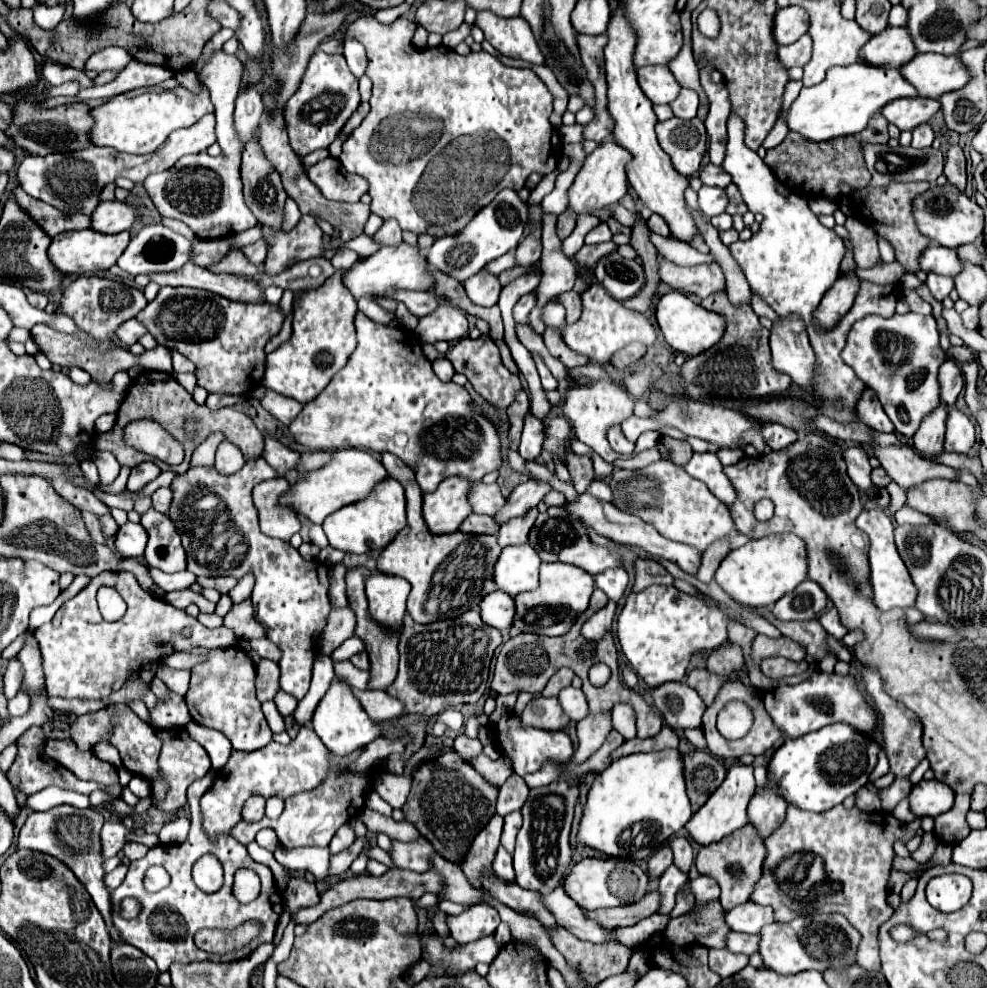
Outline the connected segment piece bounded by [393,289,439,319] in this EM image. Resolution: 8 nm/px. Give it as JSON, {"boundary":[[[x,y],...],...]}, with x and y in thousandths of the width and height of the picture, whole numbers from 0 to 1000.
{"boundary":[[[404,295],[404,297],[400,297],[400,301],[398,301],[400,305],[406,305],[406,307],[410,307],[412,309],[412,313],[420,319],[420,321],[431,321],[431,319],[435,319],[435,317],[439,317],[443,311],[445,311],[445,305],[443,305],[443,301],[441,301],[441,297],[439,295],[433,295],[433,297],[425,297],[425,295]]]}

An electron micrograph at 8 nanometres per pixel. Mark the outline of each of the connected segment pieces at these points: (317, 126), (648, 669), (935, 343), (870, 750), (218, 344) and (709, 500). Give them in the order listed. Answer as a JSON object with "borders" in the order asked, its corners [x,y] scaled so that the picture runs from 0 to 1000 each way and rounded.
{"borders":[[[[321,50],[321,54],[313,62],[313,68],[307,76],[301,94],[291,102],[291,110],[289,110],[291,135],[297,153],[303,159],[307,159],[319,151],[333,149],[341,139],[341,135],[352,124],[352,120],[356,118],[356,114],[364,108],[364,104],[366,100],[364,100],[362,78],[354,72],[350,58],[333,56]]],[[[660,592],[649,600],[637,600],[625,624],[625,647],[639,675],[658,695],[676,689],[690,689],[700,663],[710,657],[724,657],[737,649],[739,627],[712,608],[686,600],[682,592]]],[[[907,317],[901,323],[878,319],[862,331],[852,359],[856,369],[860,369],[866,380],[889,398],[897,418],[907,430],[907,436],[915,442],[925,442],[933,424],[951,410],[949,373],[961,363],[961,359],[951,351],[951,337],[943,319]]],[[[856,732],[836,734],[830,740],[818,742],[807,748],[797,748],[789,758],[785,758],[777,784],[785,786],[789,803],[795,811],[824,823],[834,823],[868,803],[880,793],[880,782],[889,774],[889,762],[893,754],[882,746],[868,742]]],[[[163,290],[157,305],[153,305],[141,319],[151,337],[157,341],[161,349],[181,355],[191,365],[200,369],[200,388],[208,392],[212,398],[236,398],[236,400],[250,400],[256,396],[256,380],[258,392],[262,392],[268,380],[268,349],[275,341],[279,341],[287,329],[287,319],[281,309],[275,307],[242,307],[232,305],[224,299],[194,293],[194,290]]],[[[670,465],[643,477],[623,475],[617,493],[621,497],[623,513],[649,523],[653,529],[662,531],[672,544],[680,548],[706,554],[708,558],[714,558],[722,548],[728,548],[733,544],[739,546],[741,556],[751,554],[759,548],[759,544],[745,535],[739,515],[724,501],[720,501],[710,487],[702,485],[694,479],[692,473],[680,467]]]]}

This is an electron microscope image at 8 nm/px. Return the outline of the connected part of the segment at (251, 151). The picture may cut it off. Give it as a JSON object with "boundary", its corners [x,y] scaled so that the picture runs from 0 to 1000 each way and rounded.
{"boundary":[[[258,135],[258,139],[246,151],[244,181],[246,181],[248,205],[256,214],[256,218],[260,220],[260,224],[268,226],[268,228],[273,228],[277,232],[283,232],[285,230],[285,222],[287,222],[287,207],[291,203],[291,195],[287,191],[283,175],[279,175],[279,171],[275,171],[275,165],[271,163],[271,159],[266,159],[266,151],[262,151],[260,135]]]}

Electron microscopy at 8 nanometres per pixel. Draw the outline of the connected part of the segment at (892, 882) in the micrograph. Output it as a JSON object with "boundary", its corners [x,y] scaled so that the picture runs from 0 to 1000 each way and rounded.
{"boundary":[[[905,882],[901,888],[901,902],[905,904],[913,904],[915,896],[923,890],[923,888],[933,888],[933,882],[923,882],[923,884],[913,884],[913,882]]]}

